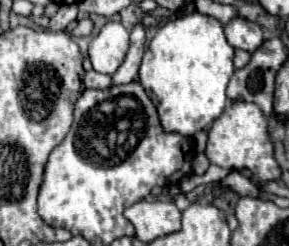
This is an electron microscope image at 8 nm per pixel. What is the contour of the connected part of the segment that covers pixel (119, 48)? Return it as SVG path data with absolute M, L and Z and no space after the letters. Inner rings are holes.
M106 22L98 36L90 42L90 60L96 72L114 74L124 62L130 34L120 22Z

